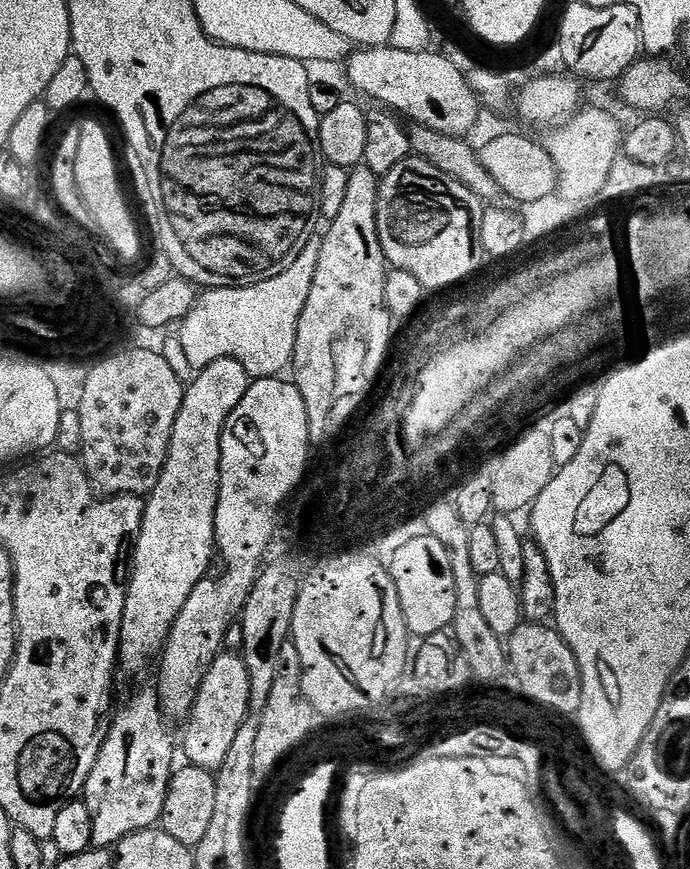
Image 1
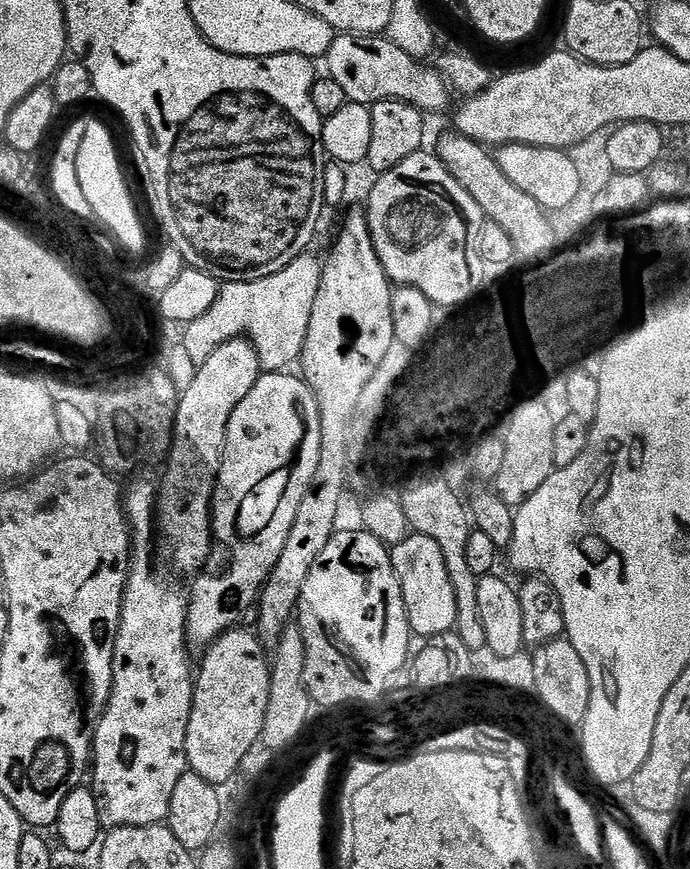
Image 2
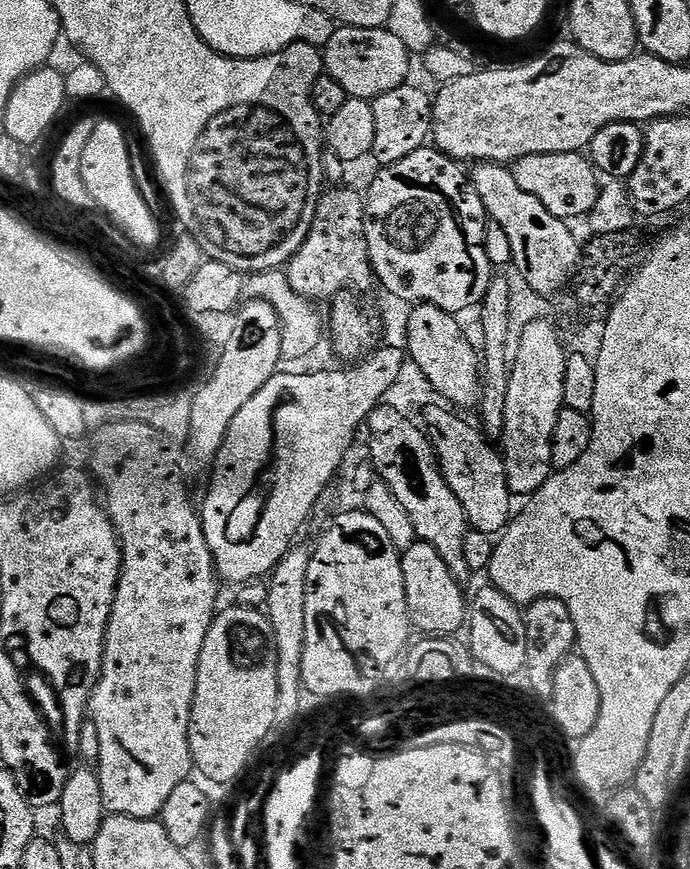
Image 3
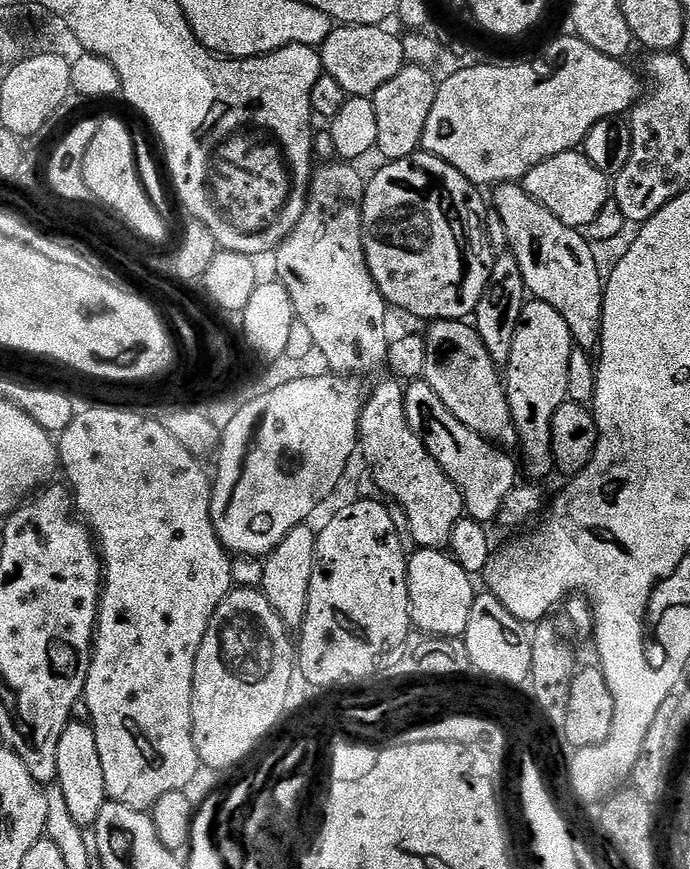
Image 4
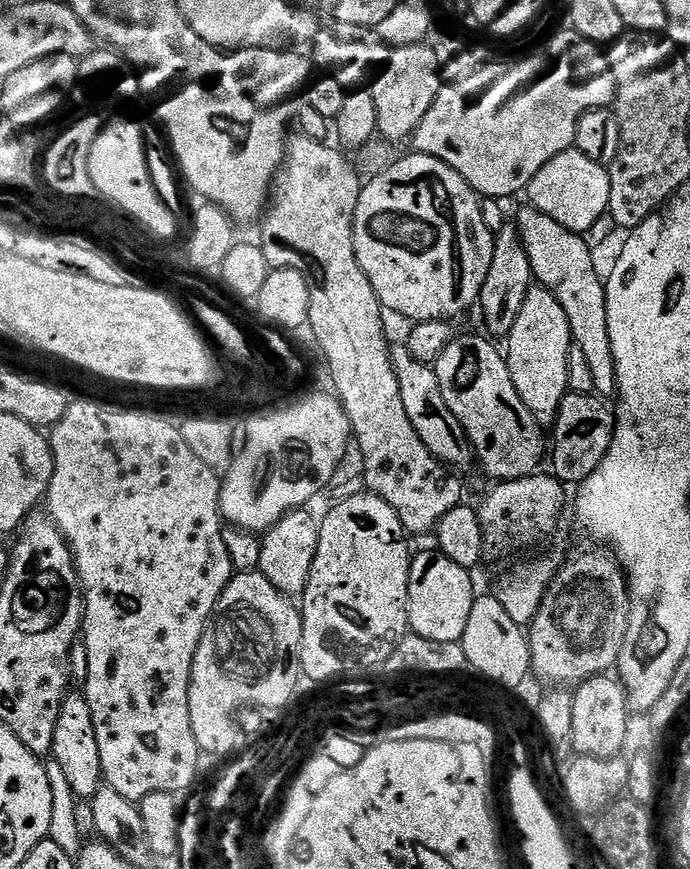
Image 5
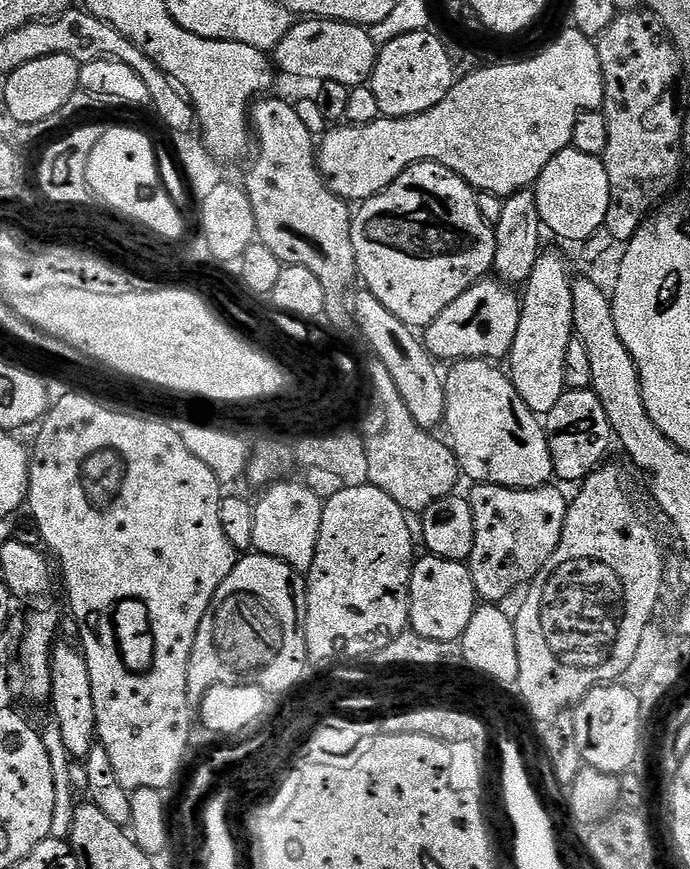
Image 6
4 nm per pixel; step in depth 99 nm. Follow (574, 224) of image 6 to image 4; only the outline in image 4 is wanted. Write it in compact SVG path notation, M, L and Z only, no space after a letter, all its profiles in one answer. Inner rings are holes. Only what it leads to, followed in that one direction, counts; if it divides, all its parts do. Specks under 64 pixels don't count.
M573 150L551 156L538 166L528 169L524 175L522 186L530 198L534 198L554 218L558 218L566 226L584 230L595 225L600 212L610 203L610 180L602 170L598 170L589 162L583 151Z

